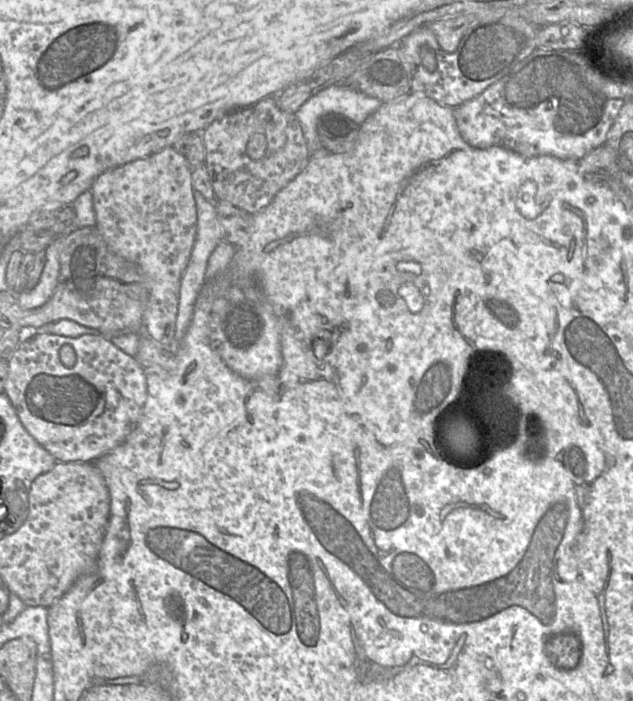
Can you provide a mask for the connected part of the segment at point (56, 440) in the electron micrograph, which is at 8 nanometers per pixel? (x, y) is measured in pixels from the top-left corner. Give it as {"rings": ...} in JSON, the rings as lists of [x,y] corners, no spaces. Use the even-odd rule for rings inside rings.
{"rings":[[[39,333],[19,343],[8,360],[8,367],[4,393],[24,428],[57,462],[95,462],[117,448],[136,428],[147,399],[146,370],[104,335],[84,334],[70,338]],[[65,344],[72,346],[76,353],[76,362],[71,367],[60,360],[60,348]]]}

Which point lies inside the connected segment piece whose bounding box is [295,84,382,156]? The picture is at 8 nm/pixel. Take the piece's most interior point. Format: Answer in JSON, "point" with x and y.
{"point":[357,106]}

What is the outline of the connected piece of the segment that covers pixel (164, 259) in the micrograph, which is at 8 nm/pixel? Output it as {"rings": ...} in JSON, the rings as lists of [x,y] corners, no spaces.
{"rings":[[[168,146],[106,172],[91,187],[95,227],[114,253],[138,265],[145,275],[149,301],[142,332],[162,345],[174,341],[181,279],[196,237],[192,171],[186,157]]]}

